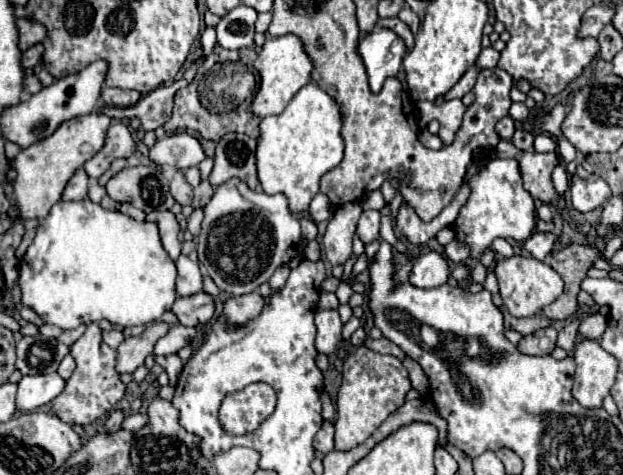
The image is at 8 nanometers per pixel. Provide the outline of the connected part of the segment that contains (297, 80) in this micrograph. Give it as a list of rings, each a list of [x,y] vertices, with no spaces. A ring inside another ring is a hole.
[[[283,35],[283,37],[273,37],[267,39],[265,45],[261,47],[261,51],[257,53],[257,59],[253,63],[253,67],[259,73],[259,89],[257,95],[251,101],[249,111],[257,117],[267,117],[267,115],[279,115],[287,103],[293,99],[293,95],[305,85],[311,83],[311,69],[313,63],[307,57],[307,53],[303,51],[301,41],[295,35]]]

